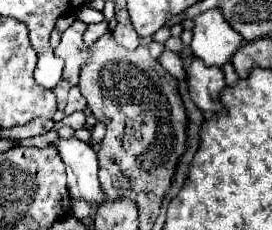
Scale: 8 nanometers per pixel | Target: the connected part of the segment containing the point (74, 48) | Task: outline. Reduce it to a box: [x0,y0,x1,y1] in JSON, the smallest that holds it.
[53,20,89,110]

